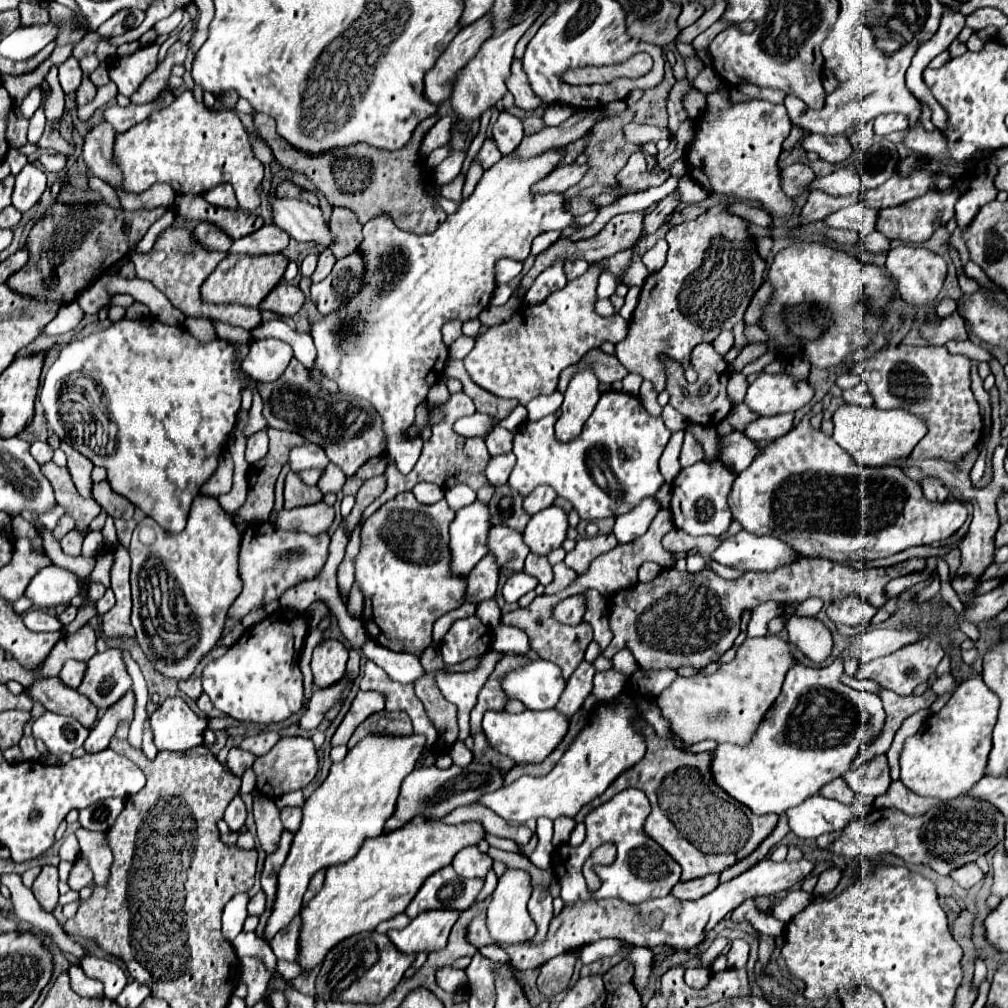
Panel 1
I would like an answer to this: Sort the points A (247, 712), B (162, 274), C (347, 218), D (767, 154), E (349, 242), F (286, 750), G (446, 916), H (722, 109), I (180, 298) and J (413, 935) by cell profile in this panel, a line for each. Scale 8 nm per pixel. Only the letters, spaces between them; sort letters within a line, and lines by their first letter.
A
B I
C E
D H
F
G J

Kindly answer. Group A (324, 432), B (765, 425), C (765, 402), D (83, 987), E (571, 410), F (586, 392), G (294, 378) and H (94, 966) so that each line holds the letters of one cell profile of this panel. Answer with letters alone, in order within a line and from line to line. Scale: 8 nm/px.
A G
B
C
D
E F
H

